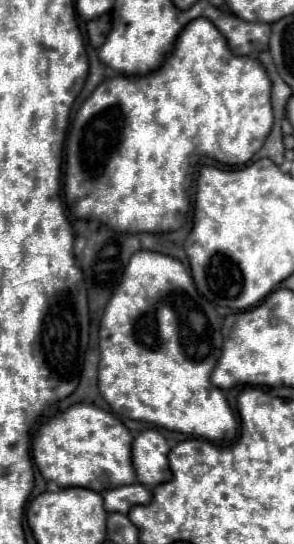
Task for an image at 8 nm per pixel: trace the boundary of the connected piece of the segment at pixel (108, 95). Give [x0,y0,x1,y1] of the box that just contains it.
[65,18,273,234]

